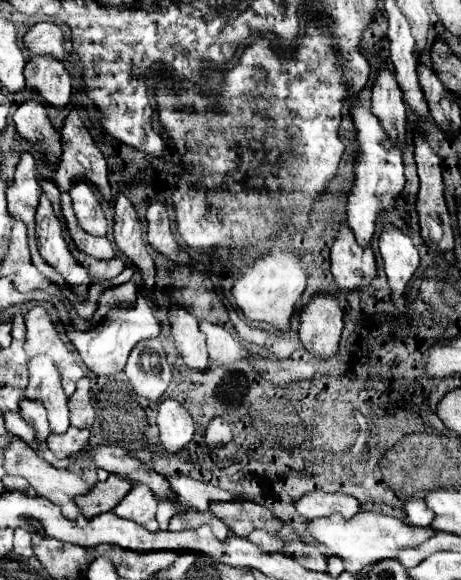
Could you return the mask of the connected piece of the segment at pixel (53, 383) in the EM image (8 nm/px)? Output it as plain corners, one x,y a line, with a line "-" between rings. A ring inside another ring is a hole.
37,356
29,362
29,384
25,388
27,400
45,404
49,428
53,434
63,434
69,428
67,396
63,394
59,372
47,356

